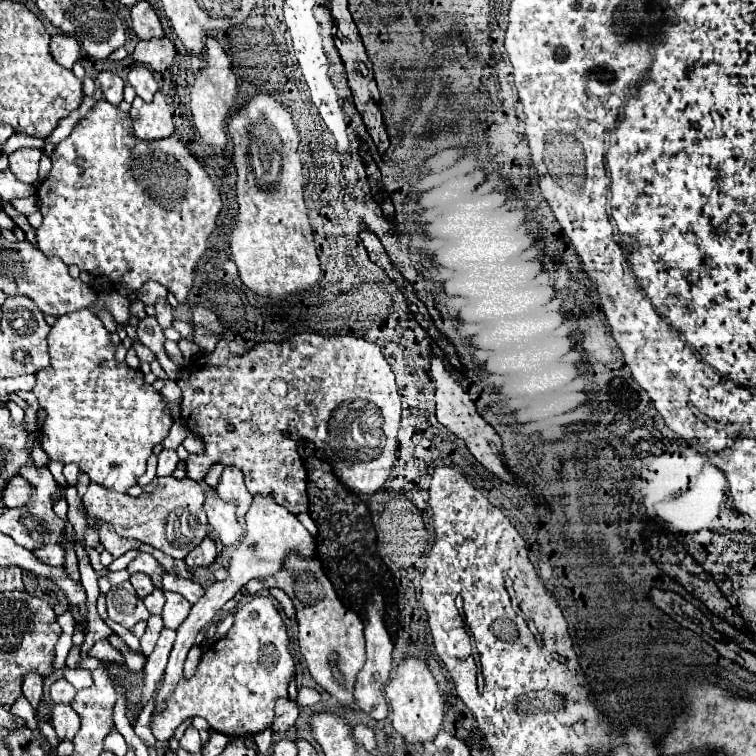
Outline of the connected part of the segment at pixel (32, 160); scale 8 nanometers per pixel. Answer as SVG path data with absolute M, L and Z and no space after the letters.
M18 149L8 155L10 157L10 171L22 183L36 183L38 181L38 161L42 151L38 149Z

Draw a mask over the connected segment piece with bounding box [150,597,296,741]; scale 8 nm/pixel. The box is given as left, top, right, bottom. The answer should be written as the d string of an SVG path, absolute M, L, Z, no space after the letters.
M252 597L252 601L244 603L234 613L234 625L228 631L226 637L216 641L200 659L196 673L186 679L182 677L172 691L172 697L168 697L168 705L154 715L152 719L152 735L158 741L172 739L176 727L186 721L188 717L204 717L214 731L220 731L228 737L246 737L260 733L272 725L274 719L274 703L278 697L288 697L288 683L294 679L294 659L288 649L290 641L286 635L286 625L274 607L272 599L268 597Z

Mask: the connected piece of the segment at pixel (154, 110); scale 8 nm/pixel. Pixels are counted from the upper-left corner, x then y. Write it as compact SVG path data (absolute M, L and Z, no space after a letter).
M160 91L154 95L152 103L146 103L140 97L136 97L132 101L130 117L134 121L134 133L140 141L164 139L174 133L172 113Z

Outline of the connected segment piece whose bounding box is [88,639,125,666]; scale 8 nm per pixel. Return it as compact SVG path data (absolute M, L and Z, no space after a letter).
M103 639L95 643L88 655L102 661L106 660L109 663L117 663L120 666L125 665L122 654L117 649L112 647L112 645L108 643L107 639Z

